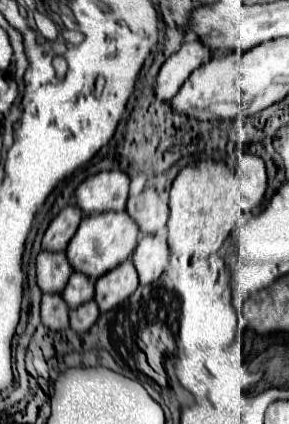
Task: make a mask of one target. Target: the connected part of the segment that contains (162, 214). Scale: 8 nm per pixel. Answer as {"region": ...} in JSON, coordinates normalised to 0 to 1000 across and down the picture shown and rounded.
{"region":[[[498,448],[478,462],[450,462],[436,500],[484,533],[484,552],[533,552],[540,542],[574,533],[581,519],[574,476],[526,448]]]}

